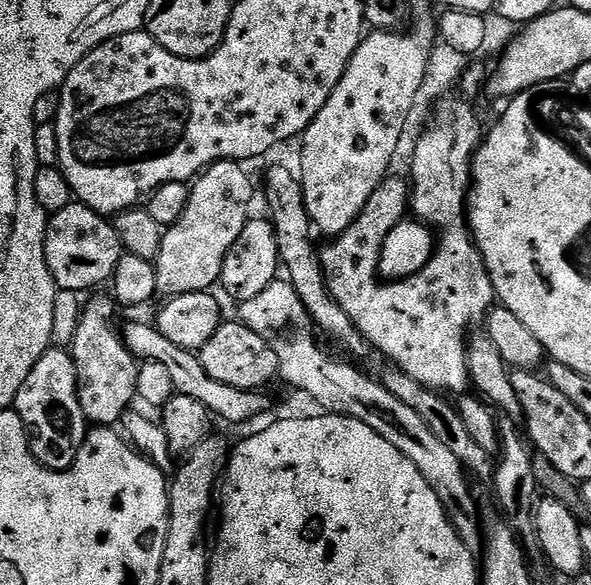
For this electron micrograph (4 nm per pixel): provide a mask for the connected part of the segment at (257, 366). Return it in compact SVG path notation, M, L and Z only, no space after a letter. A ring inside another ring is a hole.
M221 322L218 330L210 334L210 340L198 349L198 355L202 362L202 370L206 370L210 378L243 392L267 389L267 384L272 379L277 379L280 370L278 356L274 354L270 342L266 342L262 334L254 334L254 330L239 322Z

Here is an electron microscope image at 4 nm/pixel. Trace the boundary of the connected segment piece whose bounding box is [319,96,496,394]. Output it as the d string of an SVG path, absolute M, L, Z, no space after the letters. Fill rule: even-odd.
M456 96L453 100L451 98L444 98L436 104L434 115L430 123L421 134L421 140L418 142L417 150L414 155L413 168L410 173L410 181L412 180L412 212L411 215L415 217L421 224L427 224L429 229L434 230L440 235L440 241L435 241L434 251L429 255L428 265L424 267L418 274L407 276L405 280L393 280L391 282L378 282L378 269L380 267L380 256L382 245L386 240L386 236L394 226L400 224L400 221L405 219L408 208L408 183L403 177L385 177L384 181L380 183L378 190L371 195L370 201L362 210L362 214L341 234L335 237L328 245L319 249L320 264L324 267L324 280L328 283L328 292L335 298L338 306L342 308L350 318L350 322L354 324L357 331L364 335L364 339L368 341L373 349L377 348L386 359L392 360L391 362L395 367L399 368L401 372L406 373L407 376L412 378L414 382L418 382L424 388L430 389L437 394L445 394L444 392L456 392L455 394L464 394L469 391L470 381L468 378L468 349L466 341L470 335L470 330L475 324L479 325L487 316L489 308L493 307L496 300L496 291L492 285L490 274L484 265L484 259L478 249L476 249L476 242L472 239L471 231L468 227L466 219L466 205L468 203L468 189L472 187L472 157L476 155L476 149L479 148L481 140L486 135L485 125L480 125L476 108L468 100L463 100L462 97Z

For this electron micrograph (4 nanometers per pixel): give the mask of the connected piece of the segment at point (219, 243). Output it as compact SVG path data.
M220 160L210 165L191 181L186 210L178 222L164 228L162 246L156 259L156 291L161 297L171 298L215 289L220 283L222 262L238 234L250 219L252 208L252 180L243 163Z

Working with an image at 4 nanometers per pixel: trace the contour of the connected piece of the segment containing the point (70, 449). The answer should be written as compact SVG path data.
M67 347L48 348L34 362L34 370L22 382L22 390L18 390L14 411L22 418L36 461L42 467L63 470L72 466L90 425L76 397L76 363Z

